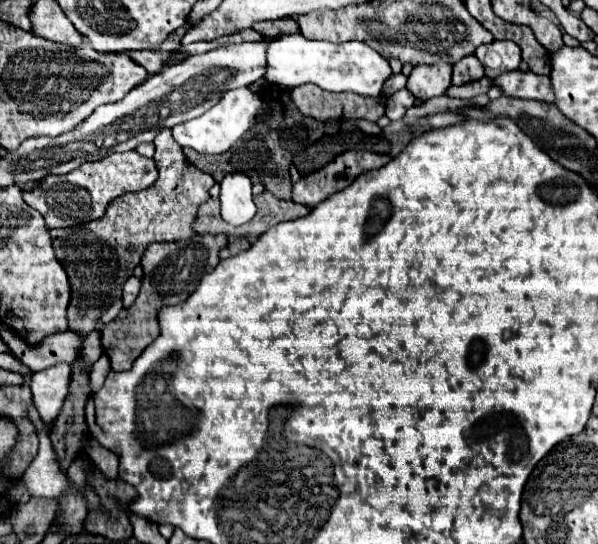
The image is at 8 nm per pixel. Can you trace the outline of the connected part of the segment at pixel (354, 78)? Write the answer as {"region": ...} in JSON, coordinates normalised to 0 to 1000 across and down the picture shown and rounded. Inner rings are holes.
{"region":[[[505,61],[465,64],[448,79],[445,94],[445,149],[472,160],[525,153],[538,164],[595,167],[602,175],[635,175],[642,149],[656,138],[652,116],[625,90],[602,75],[572,83],[552,75],[518,75]]]}

